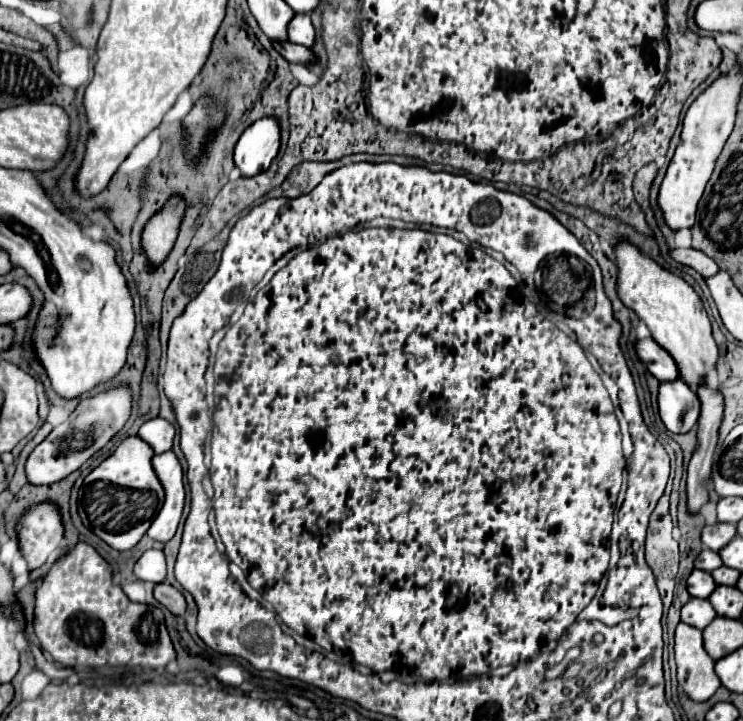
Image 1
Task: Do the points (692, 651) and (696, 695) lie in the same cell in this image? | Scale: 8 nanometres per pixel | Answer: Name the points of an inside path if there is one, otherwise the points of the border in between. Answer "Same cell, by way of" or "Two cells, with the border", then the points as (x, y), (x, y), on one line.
Same cell, by way of (694, 673)

